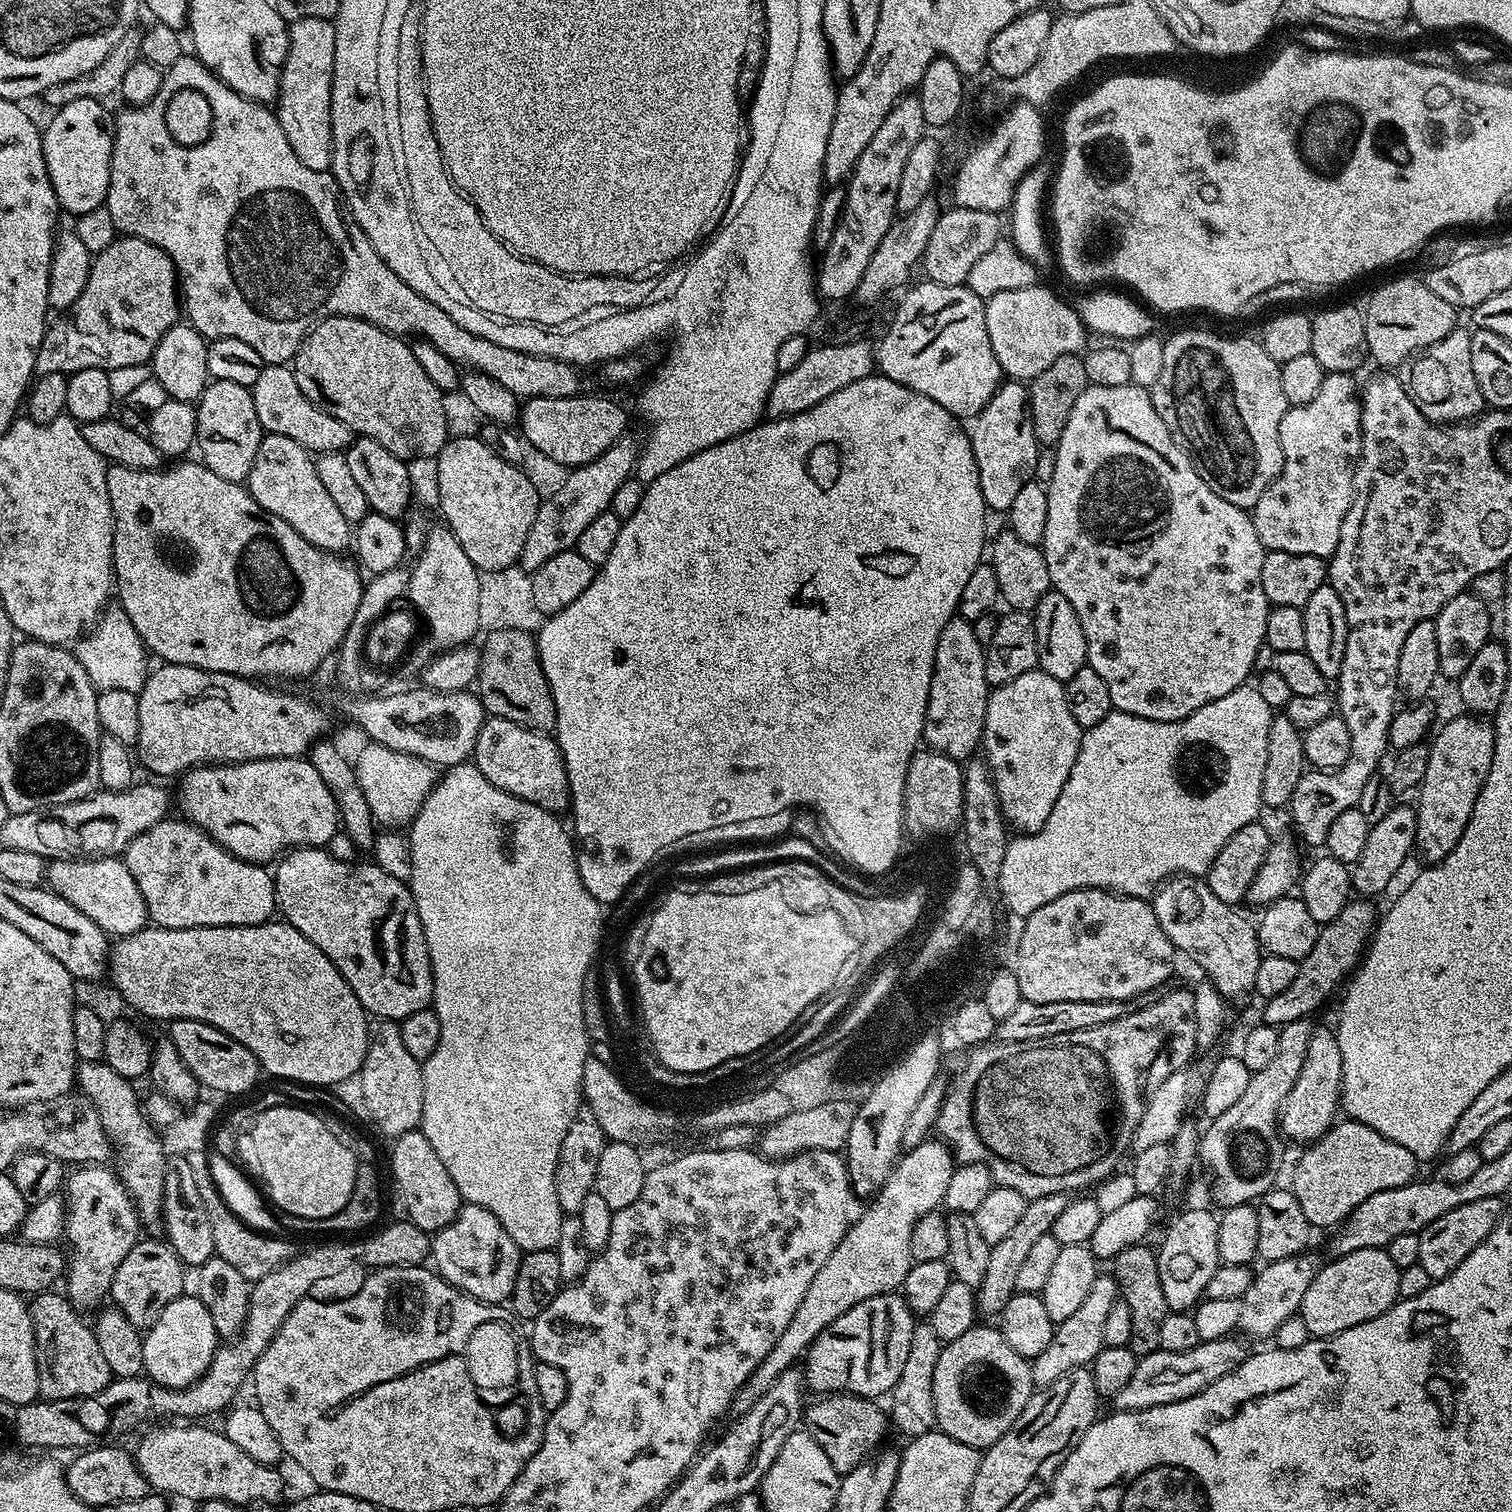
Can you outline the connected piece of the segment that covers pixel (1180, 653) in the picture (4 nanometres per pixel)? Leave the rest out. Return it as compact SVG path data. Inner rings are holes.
M1137 384L1090 386L1078 394L1078 402L1074 402L1074 410L1070 410L1066 430L1062 430L1062 438L1054 445L1054 452L1056 461L1052 464L1052 481L1046 484L1049 510L1042 543L1046 570L1050 570L1052 588L1062 593L1070 606L1074 606L1078 622L1082 622L1082 634L1086 634L1088 651L1087 667L1098 670L1102 682L1106 682L1113 709L1147 720L1170 722L1186 718L1194 714L1194 710L1218 698L1226 698L1226 694L1241 687L1247 681L1244 679L1253 675L1256 655L1260 648L1265 647L1266 618L1270 607L1260 581L1266 549L1258 538L1258 530L1254 530L1251 515L1245 509L1226 502L1226 498L1218 498L1218 494L1214 494L1214 490L1202 482L1188 455L1176 445L1170 430L1166 430L1166 422L1158 418L1151 391Z

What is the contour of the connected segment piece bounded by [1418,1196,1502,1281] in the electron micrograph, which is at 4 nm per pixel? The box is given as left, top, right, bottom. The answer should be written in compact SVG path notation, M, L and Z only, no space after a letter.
M1498 1196L1478 1198L1478 1202L1466 1202L1466 1206L1458 1206L1450 1210L1450 1214L1442 1214L1442 1218L1423 1228L1418 1234L1418 1258L1422 1270L1426 1270L1433 1281L1449 1276L1460 1265L1462 1258L1466 1258L1466 1254L1470 1254L1470 1250L1474 1250L1474 1246L1481 1244L1494 1230L1502 1215L1500 1203L1502 1200Z

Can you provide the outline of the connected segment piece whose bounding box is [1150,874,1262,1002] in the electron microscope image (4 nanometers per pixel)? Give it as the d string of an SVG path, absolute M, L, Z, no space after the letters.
M1183 874L1173 876L1156 889L1150 903L1166 938L1170 938L1177 953L1184 955L1185 952L1204 971L1203 975L1216 987L1218 994L1224 996L1225 1001L1240 1000L1247 992L1251 993L1255 989L1254 978L1262 959L1260 939L1256 937L1256 924L1248 921L1233 905L1216 897L1214 890L1210 890L1207 879Z

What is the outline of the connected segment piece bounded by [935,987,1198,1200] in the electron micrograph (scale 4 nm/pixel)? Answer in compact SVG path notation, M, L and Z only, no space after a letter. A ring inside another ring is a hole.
M1187 987L1176 988L1173 992L1168 992L1165 996L1157 995L1153 1004L1148 1004L1145 1008L1129 1010L1122 1018L1114 1022L1106 1022L1106 1026L1094 1026L1094 1030L1078 1030L1074 1034L1058 1034L1054 1038L1038 1038L1037 1040L1027 1040L1026 1042L1014 1042L1010 1045L1008 1052L999 1052L993 1046L980 1046L968 1056L968 1061L964 1064L964 1072L956 1076L956 1089L949 1091L944 1097L944 1104L940 1107L940 1113L936 1119L935 1131L939 1139L947 1142L953 1149L960 1148L958 1160L960 1164L984 1164L990 1170L993 1181L999 1187L1013 1188L1018 1190L1028 1200L1042 1198L1046 1194L1076 1194L1081 1190L1091 1189L1100 1181L1107 1179L1113 1172L1117 1171L1120 1159L1124 1156L1124 1151L1129 1151L1132 1135L1142 1122L1142 1114L1148 1109L1148 1100L1174 1074L1174 1070L1187 1068L1193 1063L1194 1054L1197 1055L1196 1031L1194 1030L1194 994ZM968 1076L976 1076L972 1080L972 1085L968 1088Z

